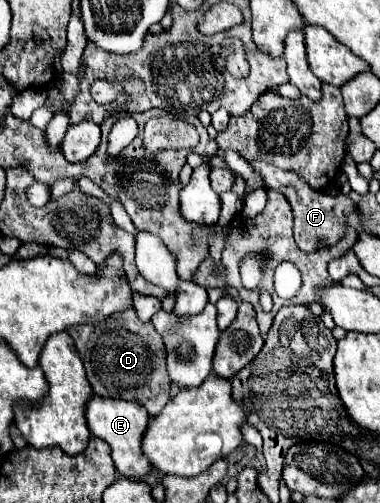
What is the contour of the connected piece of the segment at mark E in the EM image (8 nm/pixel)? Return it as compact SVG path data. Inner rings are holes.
M93 396L87 402L87 424L93 436L105 440L111 446L111 456L115 462L115 468L125 476L133 480L141 480L151 472L151 462L145 458L141 450L141 440L145 436L147 424L151 416L147 410L137 402L125 402L125 400L109 400L101 396Z

